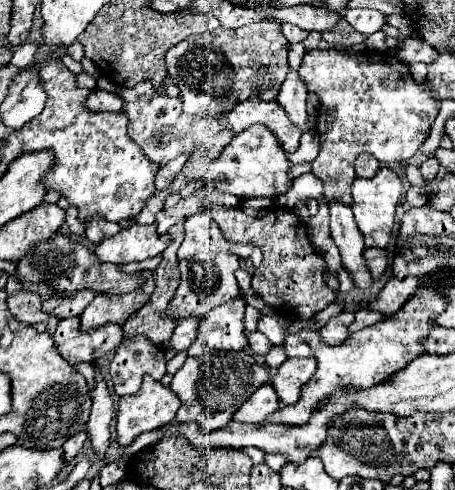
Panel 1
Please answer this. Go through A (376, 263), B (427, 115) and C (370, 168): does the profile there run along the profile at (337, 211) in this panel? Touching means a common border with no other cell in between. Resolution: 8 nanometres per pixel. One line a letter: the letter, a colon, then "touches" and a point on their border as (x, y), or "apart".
A: touches (366, 265)
B: touches (340, 202)
C: apart

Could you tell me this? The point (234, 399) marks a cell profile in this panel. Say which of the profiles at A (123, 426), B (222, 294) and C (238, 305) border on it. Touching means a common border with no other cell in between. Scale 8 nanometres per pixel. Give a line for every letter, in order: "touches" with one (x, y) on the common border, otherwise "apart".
A: touches (178, 398)
B: apart
C: touches (217, 350)

